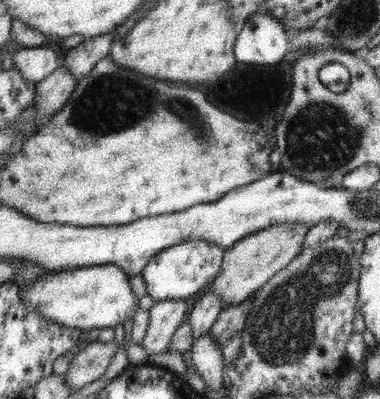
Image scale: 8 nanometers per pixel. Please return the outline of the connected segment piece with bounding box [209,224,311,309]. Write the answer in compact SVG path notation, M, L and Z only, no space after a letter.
M280 224L256 232L233 244L224 251L220 272L214 277L209 288L223 300L223 308L244 302L249 296L256 294L272 276L300 254L311 226L298 224Z

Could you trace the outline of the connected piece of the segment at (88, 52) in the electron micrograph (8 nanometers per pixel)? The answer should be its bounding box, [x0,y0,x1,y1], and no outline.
[63,30,114,80]

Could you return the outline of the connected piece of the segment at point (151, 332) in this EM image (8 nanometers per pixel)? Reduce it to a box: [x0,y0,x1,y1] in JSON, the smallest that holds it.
[141,299,191,357]

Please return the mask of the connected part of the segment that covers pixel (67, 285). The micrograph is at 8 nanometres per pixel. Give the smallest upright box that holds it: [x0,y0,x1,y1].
[19,265,138,330]

